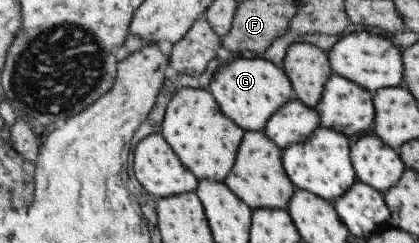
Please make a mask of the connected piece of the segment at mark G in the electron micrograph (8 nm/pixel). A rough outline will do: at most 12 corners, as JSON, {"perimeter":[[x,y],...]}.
{"perimeter":[[258,58],[217,68],[208,90],[242,130],[292,98],[283,68]]}

